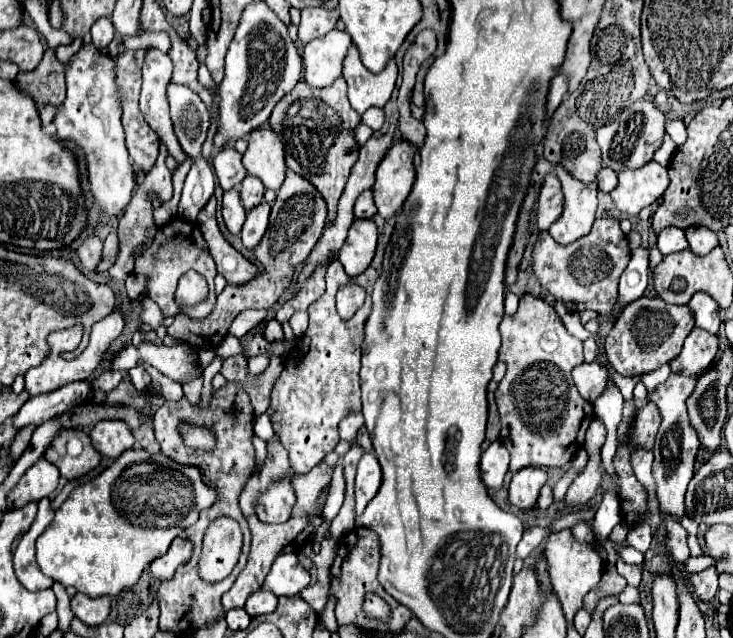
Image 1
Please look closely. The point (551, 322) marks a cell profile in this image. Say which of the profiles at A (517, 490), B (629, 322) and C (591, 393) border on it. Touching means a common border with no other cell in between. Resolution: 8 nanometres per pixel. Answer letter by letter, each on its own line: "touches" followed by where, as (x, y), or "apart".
A: touches (530, 465)
B: apart
C: touches (576, 386)

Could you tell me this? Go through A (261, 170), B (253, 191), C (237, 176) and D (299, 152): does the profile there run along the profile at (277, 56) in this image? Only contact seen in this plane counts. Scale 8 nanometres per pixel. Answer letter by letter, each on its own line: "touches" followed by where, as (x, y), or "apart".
A: touches (256, 128)
B: apart
C: touches (225, 145)
D: touches (280, 99)

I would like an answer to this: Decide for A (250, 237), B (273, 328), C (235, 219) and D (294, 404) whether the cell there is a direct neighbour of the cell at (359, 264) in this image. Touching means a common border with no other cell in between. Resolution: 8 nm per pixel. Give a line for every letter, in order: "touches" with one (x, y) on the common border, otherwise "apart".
A: apart
B: apart
C: apart
D: touches (346, 272)

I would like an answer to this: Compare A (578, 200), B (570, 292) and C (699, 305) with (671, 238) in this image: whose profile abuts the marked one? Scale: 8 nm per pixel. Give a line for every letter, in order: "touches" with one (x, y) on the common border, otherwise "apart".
A: apart
B: apart
C: apart

